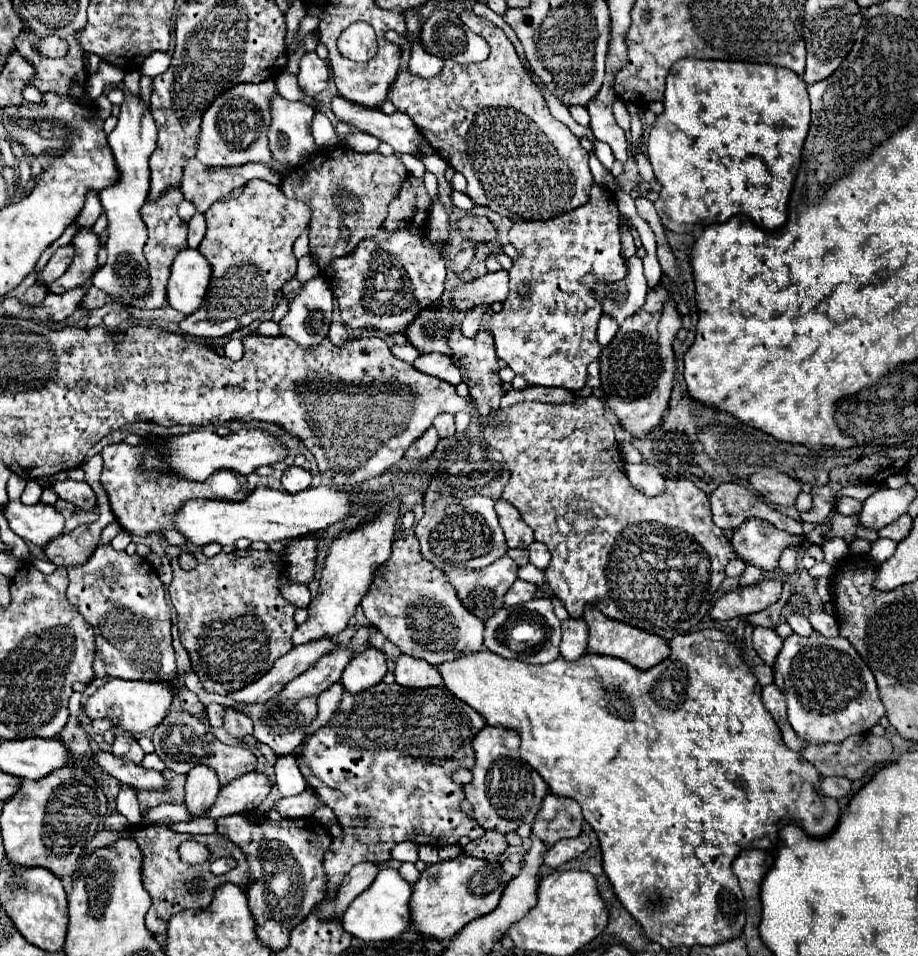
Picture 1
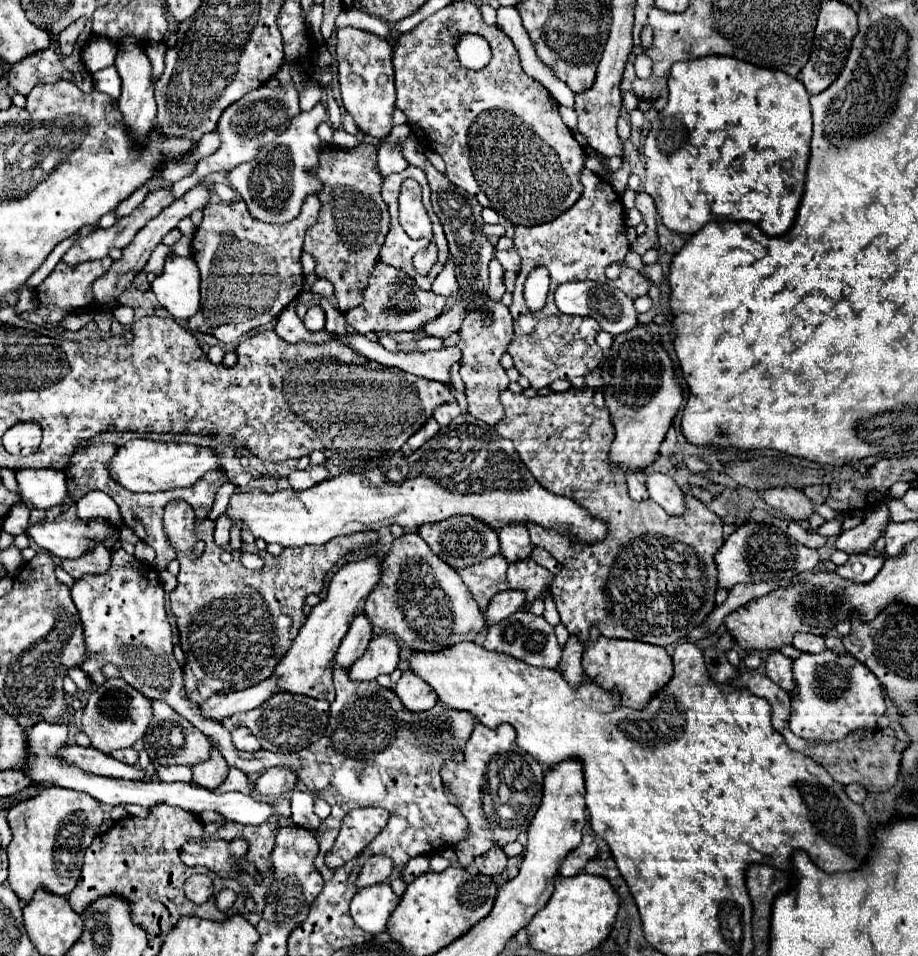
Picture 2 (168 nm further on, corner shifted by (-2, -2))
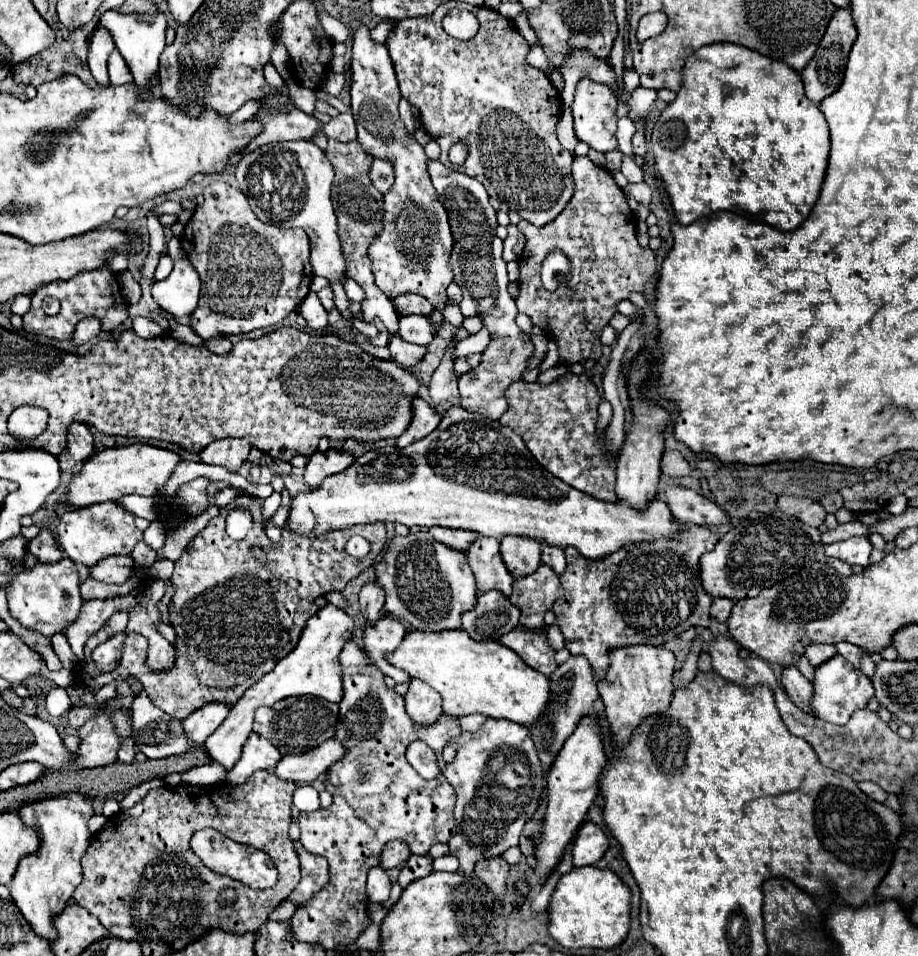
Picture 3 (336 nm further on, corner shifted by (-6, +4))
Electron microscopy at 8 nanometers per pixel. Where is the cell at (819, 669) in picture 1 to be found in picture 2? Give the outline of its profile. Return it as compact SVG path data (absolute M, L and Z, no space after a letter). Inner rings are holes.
M822 650L818 654L802 652L798 658L792 660L792 674L796 688L792 692L792 716L790 716L790 730L814 742L838 742L844 740L846 734L860 730L860 728L876 728L878 720L886 714L886 700L880 688L878 678L860 664L852 654L834 654L830 650Z

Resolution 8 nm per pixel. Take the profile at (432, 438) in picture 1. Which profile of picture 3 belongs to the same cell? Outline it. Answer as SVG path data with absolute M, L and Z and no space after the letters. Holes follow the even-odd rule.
M414 398L414 418L410 420L410 426L406 428L406 432L396 438L396 446L406 448L412 442L422 440L440 424L440 418L442 416L432 406L428 406L422 398Z

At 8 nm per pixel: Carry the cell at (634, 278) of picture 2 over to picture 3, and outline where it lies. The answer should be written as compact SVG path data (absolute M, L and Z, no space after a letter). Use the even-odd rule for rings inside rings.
M582 156L572 162L572 180L574 196L556 220L542 228L526 220L518 222L520 232L526 236L526 246L518 260L520 296L516 306L534 326L550 330L550 336L558 344L562 364L576 364L582 358L600 358L600 332L616 312L614 306L628 298L630 292L644 292L646 284L656 278L654 252L638 244L634 212L612 174L596 166L588 156ZM554 248L560 248L568 256L572 274L558 290L548 292L540 280L540 266Z

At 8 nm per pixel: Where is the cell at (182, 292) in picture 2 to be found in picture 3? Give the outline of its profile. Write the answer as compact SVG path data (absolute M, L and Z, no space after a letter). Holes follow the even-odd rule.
M178 238L168 240L168 254L174 258L174 270L166 280L154 282L152 298L160 310L172 316L190 316L198 304L200 278L182 252Z

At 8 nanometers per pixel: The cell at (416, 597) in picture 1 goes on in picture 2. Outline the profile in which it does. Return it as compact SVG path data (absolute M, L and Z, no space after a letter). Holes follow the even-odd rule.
M402 534L382 562L382 580L366 598L364 614L372 626L402 640L414 652L442 652L460 642L474 642L486 618L458 572L440 560L418 534Z

